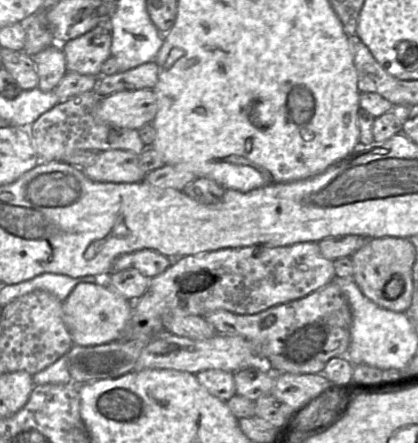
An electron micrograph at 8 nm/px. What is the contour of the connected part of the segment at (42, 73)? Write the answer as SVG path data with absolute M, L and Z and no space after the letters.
M54 44L32 58L38 74L38 88L43 92L54 91L68 72L62 45Z

